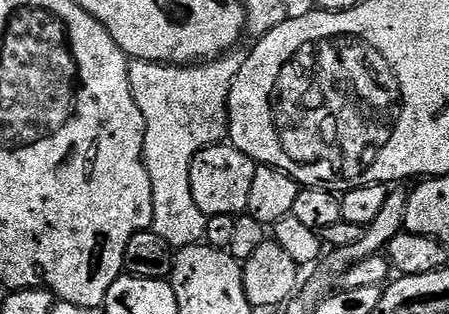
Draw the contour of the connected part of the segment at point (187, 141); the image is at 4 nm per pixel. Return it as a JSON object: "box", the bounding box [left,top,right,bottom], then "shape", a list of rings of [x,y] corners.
{"box":[128,51,244,251],"shape":[[[228,51],[222,57],[216,57],[210,61],[196,63],[194,65],[161,65],[158,61],[137,61],[132,60],[128,64],[129,71],[129,87],[133,91],[133,99],[137,103],[137,107],[141,107],[141,115],[147,124],[145,131],[145,143],[143,144],[143,162],[149,171],[149,183],[153,187],[153,219],[151,220],[151,229],[157,235],[161,235],[161,239],[165,239],[165,243],[169,243],[172,250],[178,251],[184,249],[187,245],[200,244],[205,238],[205,227],[207,226],[206,215],[201,211],[201,207],[197,207],[196,201],[193,200],[193,191],[189,187],[189,167],[193,165],[193,159],[207,145],[220,144],[219,128],[222,130],[227,123],[227,100],[229,99],[229,91],[231,85],[235,81],[235,77],[241,71],[243,66],[244,54],[239,51]]]}

